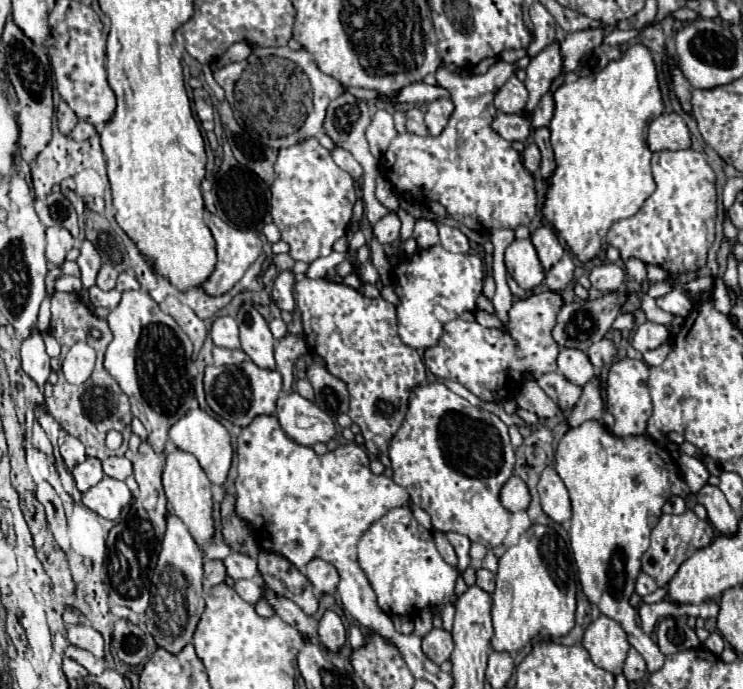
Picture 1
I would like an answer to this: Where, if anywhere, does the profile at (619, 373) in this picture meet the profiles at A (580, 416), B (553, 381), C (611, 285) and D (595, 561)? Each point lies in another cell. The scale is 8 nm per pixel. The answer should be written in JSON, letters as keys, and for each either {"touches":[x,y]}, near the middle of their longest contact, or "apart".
{"A":{"touches":[604,399]},"B":"apart","C":"apart","D":{"touches":[624,436]}}

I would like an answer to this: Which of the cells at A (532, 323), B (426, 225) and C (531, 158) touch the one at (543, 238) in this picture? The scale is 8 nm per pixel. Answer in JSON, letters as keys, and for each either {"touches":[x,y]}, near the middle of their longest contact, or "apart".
{"A":"apart","B":"apart","C":"apart"}

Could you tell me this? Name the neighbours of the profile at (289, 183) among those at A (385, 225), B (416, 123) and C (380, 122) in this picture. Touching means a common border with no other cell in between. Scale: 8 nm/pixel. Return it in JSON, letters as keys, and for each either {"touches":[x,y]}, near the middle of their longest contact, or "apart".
{"A":"apart","B":"apart","C":"apart"}

